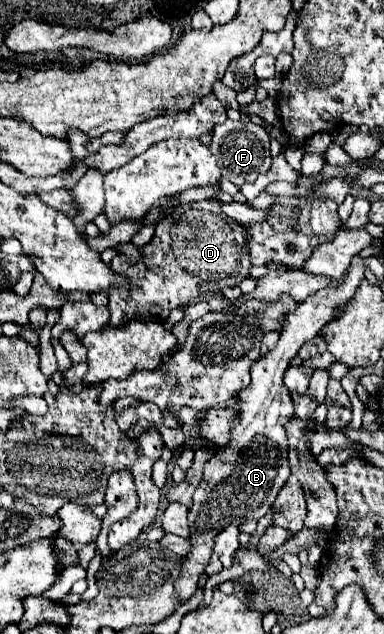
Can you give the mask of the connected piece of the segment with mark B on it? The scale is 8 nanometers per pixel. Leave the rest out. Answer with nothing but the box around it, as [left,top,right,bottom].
[176,257,366,601]

